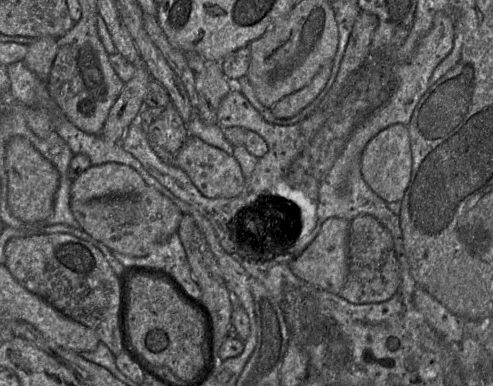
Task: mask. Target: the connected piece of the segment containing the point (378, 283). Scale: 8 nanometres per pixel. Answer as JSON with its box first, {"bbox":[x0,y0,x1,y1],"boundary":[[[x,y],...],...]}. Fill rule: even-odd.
{"bbox":[339,216,400,304],"boundary":[[[357,216],[349,225],[348,276],[339,295],[354,304],[381,303],[395,294],[399,284],[400,270],[392,235],[373,216]]]}

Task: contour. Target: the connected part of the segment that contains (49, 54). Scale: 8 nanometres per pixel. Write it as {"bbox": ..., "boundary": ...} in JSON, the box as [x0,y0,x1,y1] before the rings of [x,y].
{"bbox":[23,37,57,81],"boundary":[[[40,37],[28,44],[23,62],[39,79],[46,81],[56,53],[57,38]]]}

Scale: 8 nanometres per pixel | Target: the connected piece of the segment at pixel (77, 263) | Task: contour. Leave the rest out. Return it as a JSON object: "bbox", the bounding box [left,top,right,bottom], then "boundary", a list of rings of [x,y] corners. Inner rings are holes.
{"bbox":[3,233,122,356],"boundary":[[[67,233],[13,237],[4,247],[3,264],[28,291],[44,299],[68,318],[92,329],[99,342],[114,356],[122,352],[116,274],[95,246]]]}

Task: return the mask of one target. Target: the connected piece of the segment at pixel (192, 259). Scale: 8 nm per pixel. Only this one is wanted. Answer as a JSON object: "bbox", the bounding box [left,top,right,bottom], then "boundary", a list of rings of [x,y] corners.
{"bbox":[178,214,233,353],"boundary":[[[184,214],[182,216],[178,228],[178,234],[186,252],[187,263],[189,264],[192,274],[201,290],[201,298],[199,299],[212,316],[214,327],[214,350],[216,353],[221,344],[228,337],[230,327],[232,326],[233,305],[231,302],[231,292],[220,275],[220,270],[205,236],[191,215]]]}

